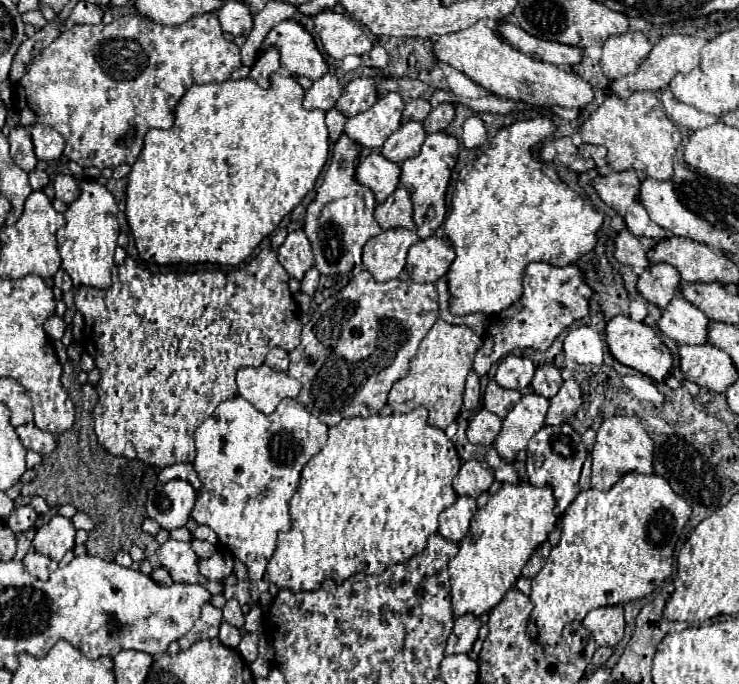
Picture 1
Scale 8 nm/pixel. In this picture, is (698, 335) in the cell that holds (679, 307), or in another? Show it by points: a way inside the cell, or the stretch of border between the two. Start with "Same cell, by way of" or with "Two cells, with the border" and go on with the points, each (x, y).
Same cell, by way of (697, 320)

